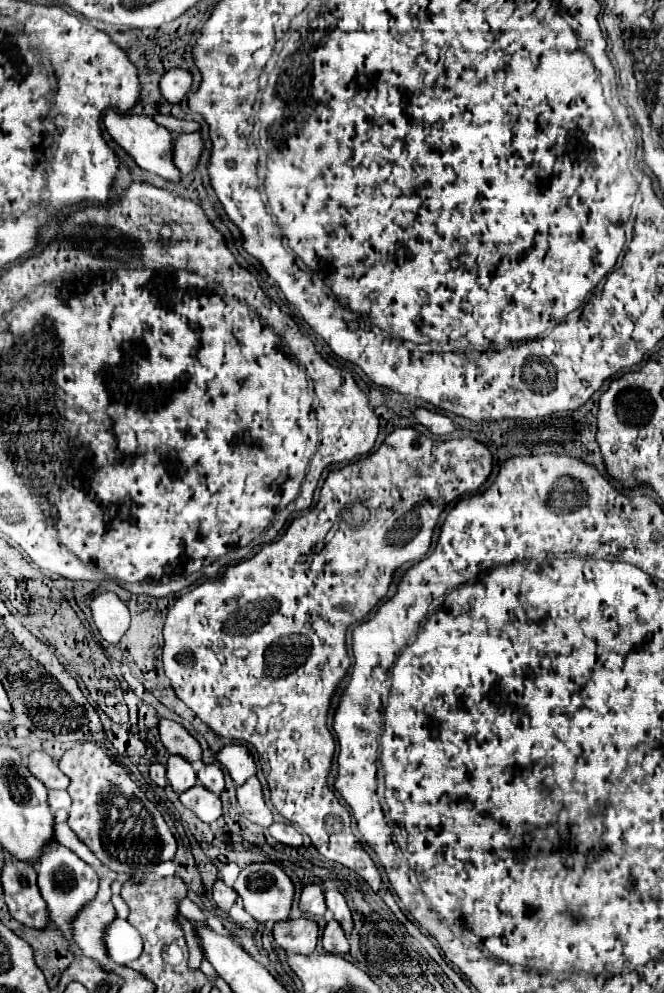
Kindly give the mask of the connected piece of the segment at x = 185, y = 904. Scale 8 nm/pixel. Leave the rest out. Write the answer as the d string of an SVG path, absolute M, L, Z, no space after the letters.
M185 898L181 902L181 914L185 914L185 918L189 918L191 922L199 924L199 926L207 926L207 918L205 914L199 910L199 906L195 902L191 902L189 898Z

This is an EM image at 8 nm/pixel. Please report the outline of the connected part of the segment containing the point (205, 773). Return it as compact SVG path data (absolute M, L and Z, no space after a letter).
M205 764L199 772L197 772L199 784L203 784L207 790L211 790L213 794L221 794L225 788L225 780L223 780L223 770L217 764Z

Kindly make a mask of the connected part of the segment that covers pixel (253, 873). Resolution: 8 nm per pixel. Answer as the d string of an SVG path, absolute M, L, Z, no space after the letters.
M253 862L247 864L239 878L235 880L237 894L243 900L245 910L257 920L257 922L267 922L267 920L285 920L289 918L289 910L291 910L291 902L295 896L295 886L291 882L291 878L275 864L271 862Z

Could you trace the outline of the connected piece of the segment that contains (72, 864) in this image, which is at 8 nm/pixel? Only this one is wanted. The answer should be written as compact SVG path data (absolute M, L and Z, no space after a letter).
M53 846L53 884L39 884L39 890L47 902L49 920L67 936L67 950L75 956L77 948L71 940L71 924L73 918L77 918L77 914L81 912L81 906L85 906L85 902L93 900L93 894L97 894L97 882L99 876L95 874L95 870L89 864L85 864L75 852L71 852L65 846Z

